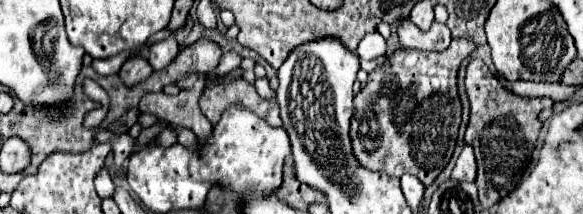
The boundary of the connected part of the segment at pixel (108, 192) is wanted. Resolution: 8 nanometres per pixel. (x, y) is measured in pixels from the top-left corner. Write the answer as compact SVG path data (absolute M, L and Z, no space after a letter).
M103 166L101 172L97 172L97 178L95 178L95 190L101 198L113 198L115 194L115 184L113 184L113 178L109 174L109 170Z

